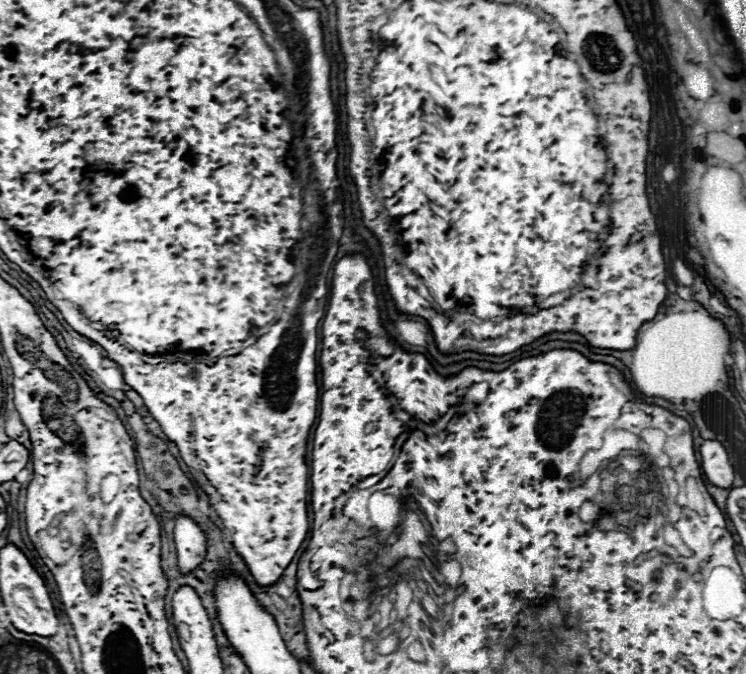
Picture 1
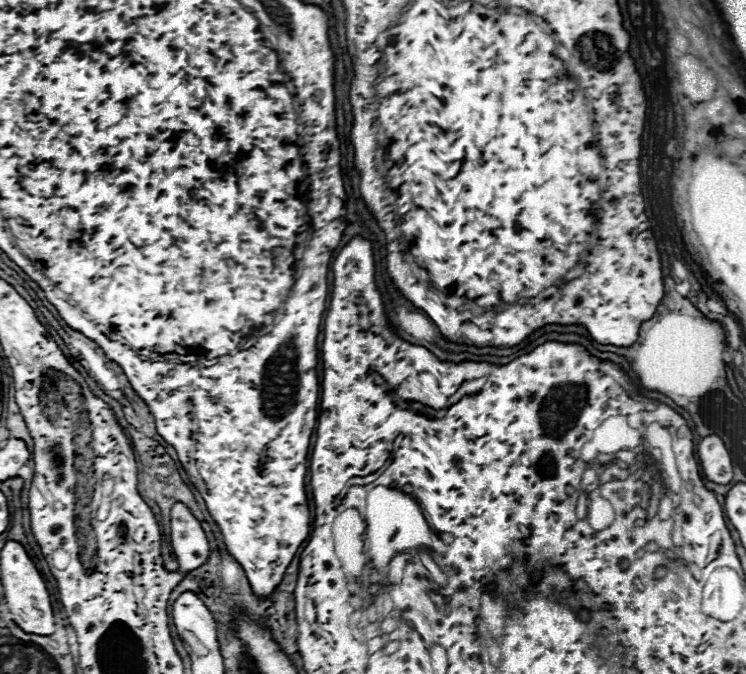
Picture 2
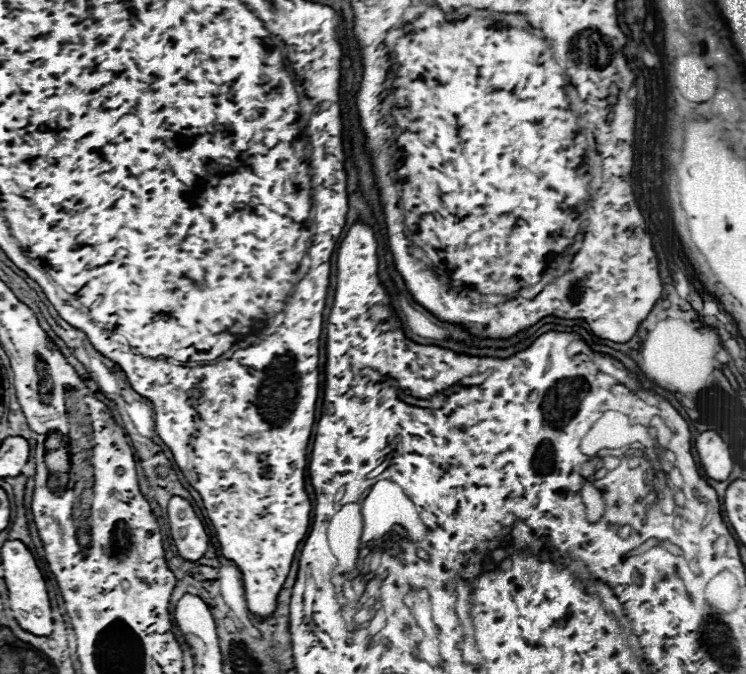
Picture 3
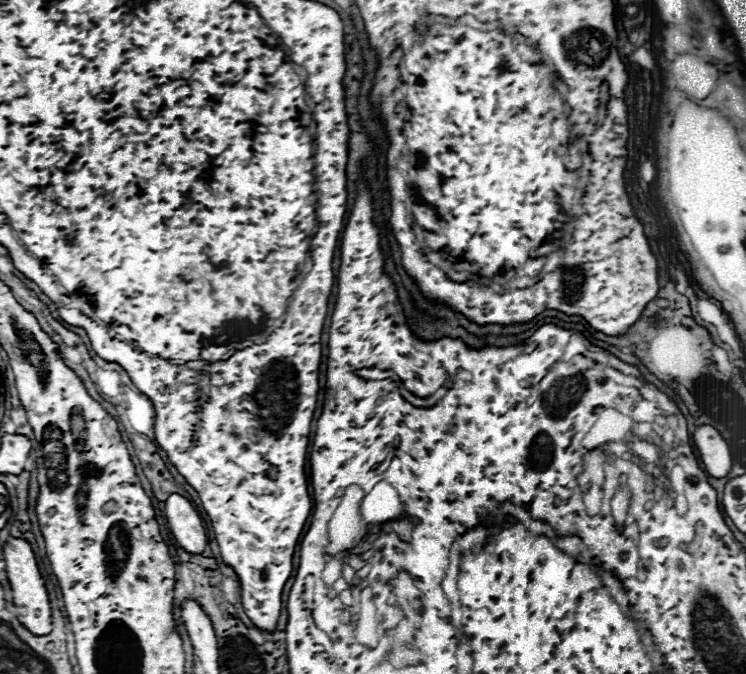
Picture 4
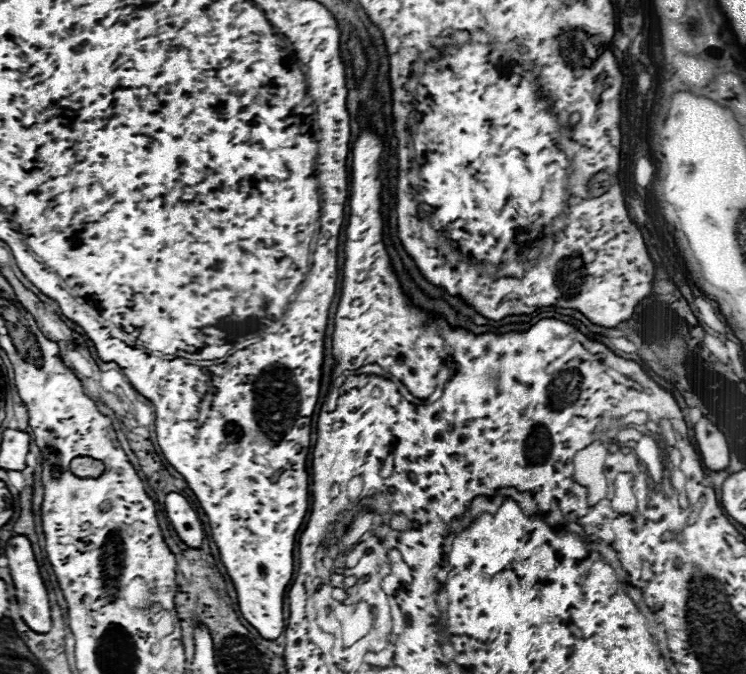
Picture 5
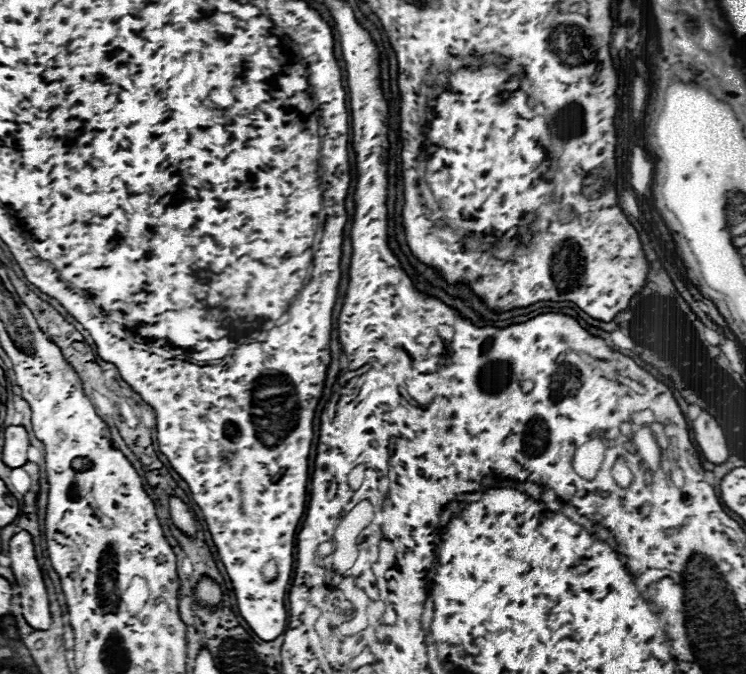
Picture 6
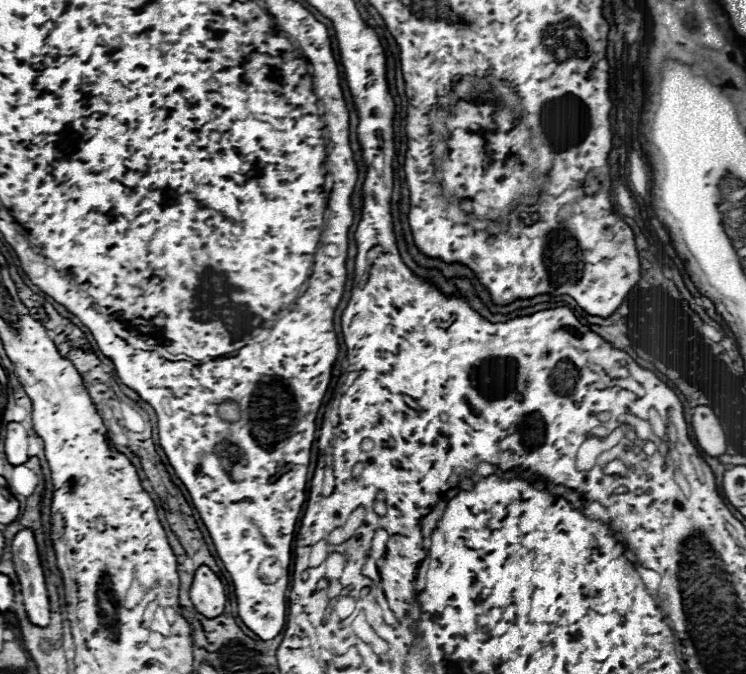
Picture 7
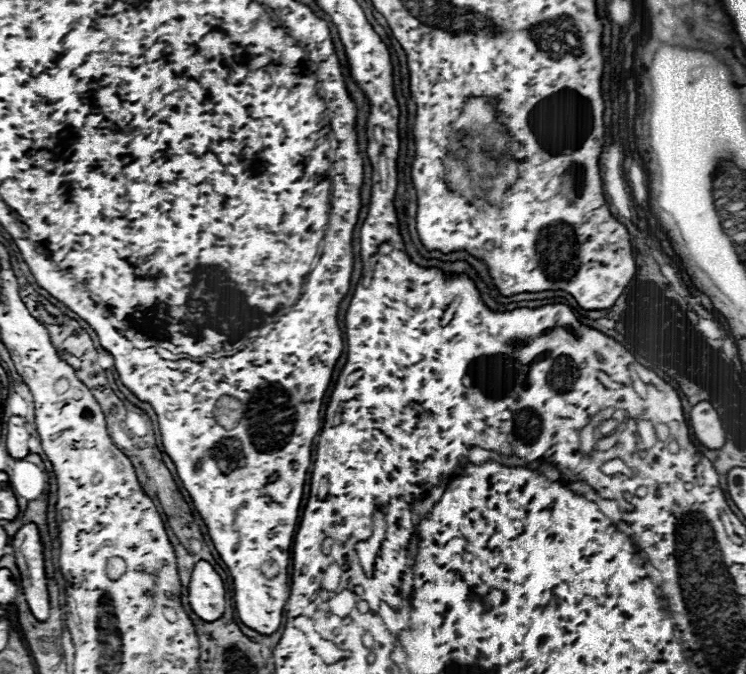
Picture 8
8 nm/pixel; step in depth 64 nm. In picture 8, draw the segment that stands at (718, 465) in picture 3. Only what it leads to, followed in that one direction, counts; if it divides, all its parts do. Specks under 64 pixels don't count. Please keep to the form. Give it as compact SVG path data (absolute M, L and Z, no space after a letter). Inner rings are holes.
M702 400L690 410L690 426L694 436L708 448L720 448L724 444L724 428L718 412L708 400Z

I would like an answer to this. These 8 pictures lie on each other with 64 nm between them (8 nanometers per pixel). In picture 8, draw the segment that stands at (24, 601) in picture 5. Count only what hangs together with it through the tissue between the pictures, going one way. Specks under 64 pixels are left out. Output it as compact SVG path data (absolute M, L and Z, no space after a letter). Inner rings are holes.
M34 522L24 524L16 532L12 544L14 544L16 564L22 576L26 602L38 620L46 620L50 614L50 602L48 602L48 586L44 572L44 548L38 526Z

